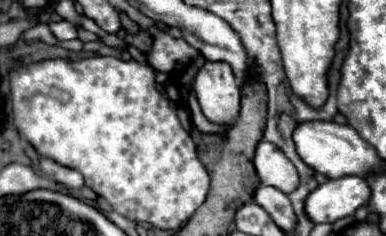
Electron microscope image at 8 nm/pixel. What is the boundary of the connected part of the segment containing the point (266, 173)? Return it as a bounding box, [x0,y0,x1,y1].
[254,141,298,193]

